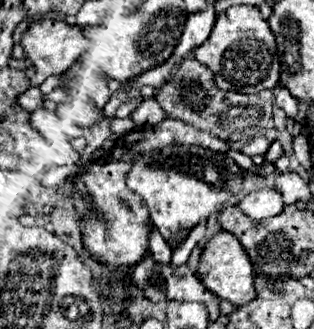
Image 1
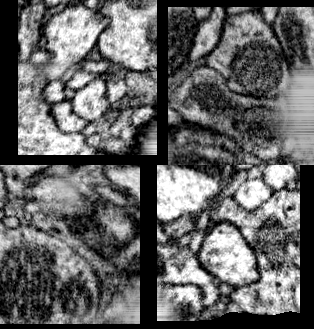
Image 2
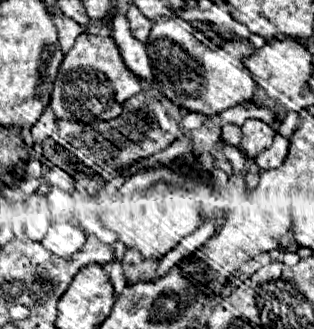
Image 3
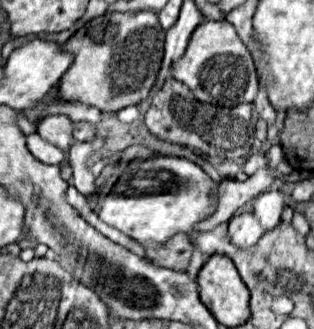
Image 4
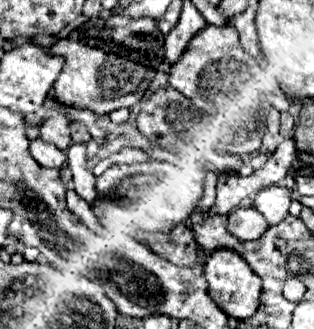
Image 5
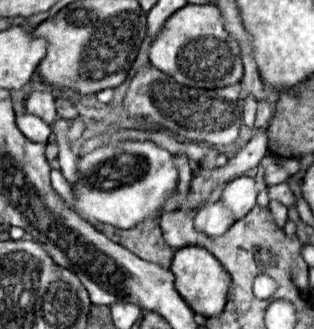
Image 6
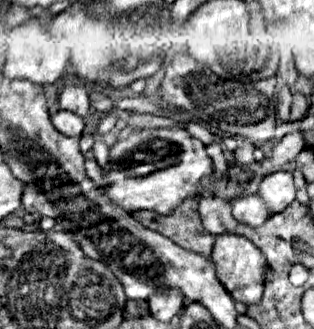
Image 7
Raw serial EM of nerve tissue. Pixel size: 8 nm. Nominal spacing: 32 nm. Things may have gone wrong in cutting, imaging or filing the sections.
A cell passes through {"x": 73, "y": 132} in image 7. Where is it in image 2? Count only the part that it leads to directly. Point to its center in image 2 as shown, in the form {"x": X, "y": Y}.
{"x": 68, "y": 123}

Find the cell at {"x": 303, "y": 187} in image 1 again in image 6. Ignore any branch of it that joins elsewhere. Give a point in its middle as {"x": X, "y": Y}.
{"x": 241, "y": 194}

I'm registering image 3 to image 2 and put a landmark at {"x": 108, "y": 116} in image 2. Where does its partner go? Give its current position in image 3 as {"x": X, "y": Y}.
{"x": 238, "y": 156}

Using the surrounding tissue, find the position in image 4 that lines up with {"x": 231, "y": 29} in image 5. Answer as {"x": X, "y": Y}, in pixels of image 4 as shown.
{"x": 229, "y": 25}

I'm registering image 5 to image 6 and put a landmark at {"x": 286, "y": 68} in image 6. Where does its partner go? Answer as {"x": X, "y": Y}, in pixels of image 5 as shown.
{"x": 307, "y": 77}

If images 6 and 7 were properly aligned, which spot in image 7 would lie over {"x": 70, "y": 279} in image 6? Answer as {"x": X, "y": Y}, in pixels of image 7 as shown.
{"x": 102, "y": 273}

